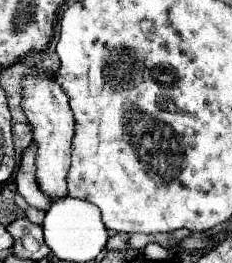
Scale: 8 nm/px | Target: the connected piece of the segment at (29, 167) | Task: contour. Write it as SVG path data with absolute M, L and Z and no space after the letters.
M35 141L23 151L23 157L21 157L21 165L19 165L19 171L17 171L17 191L19 195L35 209L41 209L41 211L47 211L49 205L53 203L51 197L47 197L41 189L39 189L39 183L37 183L37 177L35 177L35 157L37 157L37 145Z

